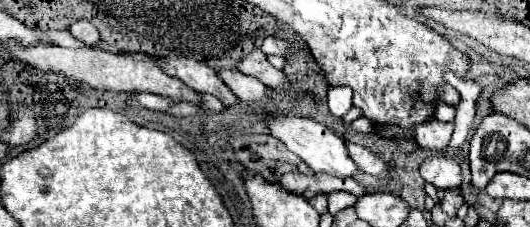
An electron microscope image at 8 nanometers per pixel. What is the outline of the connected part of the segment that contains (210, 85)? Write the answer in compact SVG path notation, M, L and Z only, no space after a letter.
M157 58L155 64L159 64L169 76L179 78L195 92L207 92L217 96L225 104L225 108L235 106L239 102L233 92L219 80L217 72L207 64L201 64L193 58Z

